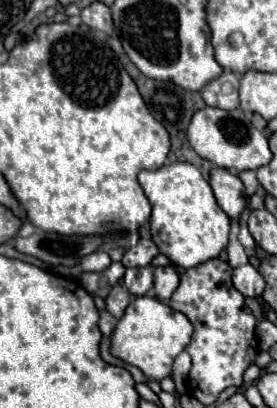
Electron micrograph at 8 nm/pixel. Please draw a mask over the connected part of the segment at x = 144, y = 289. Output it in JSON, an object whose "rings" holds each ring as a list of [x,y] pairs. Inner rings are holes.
{"rings":[[[138,266],[138,268],[128,268],[124,274],[124,284],[134,296],[144,296],[152,290],[154,286],[154,272],[152,266]]]}

